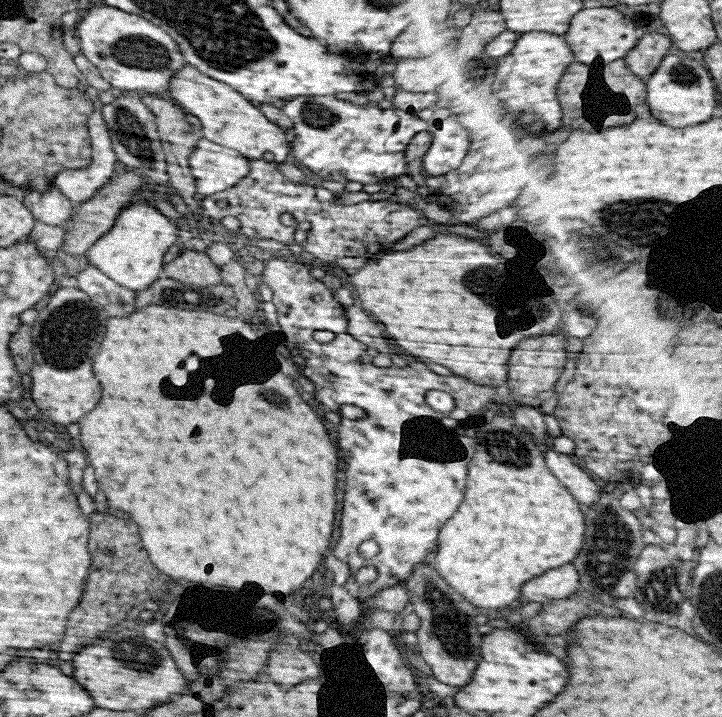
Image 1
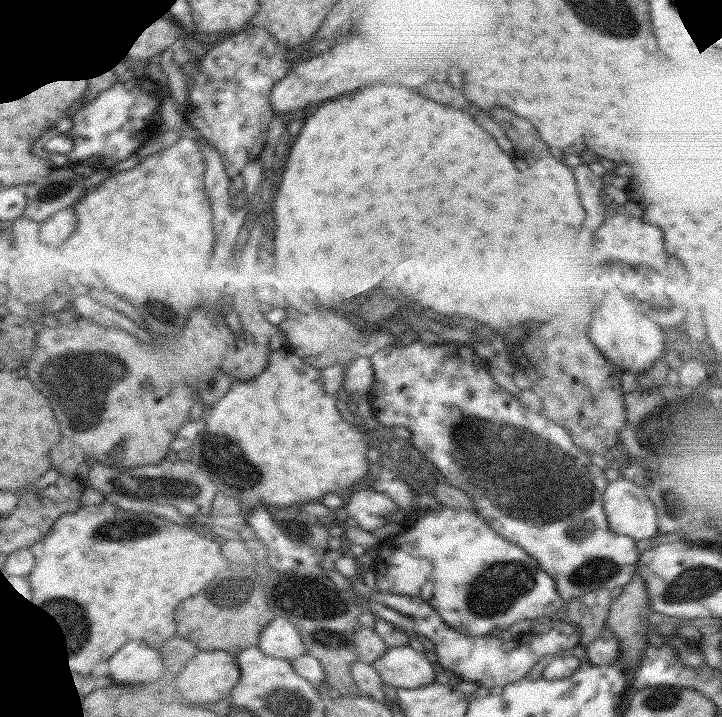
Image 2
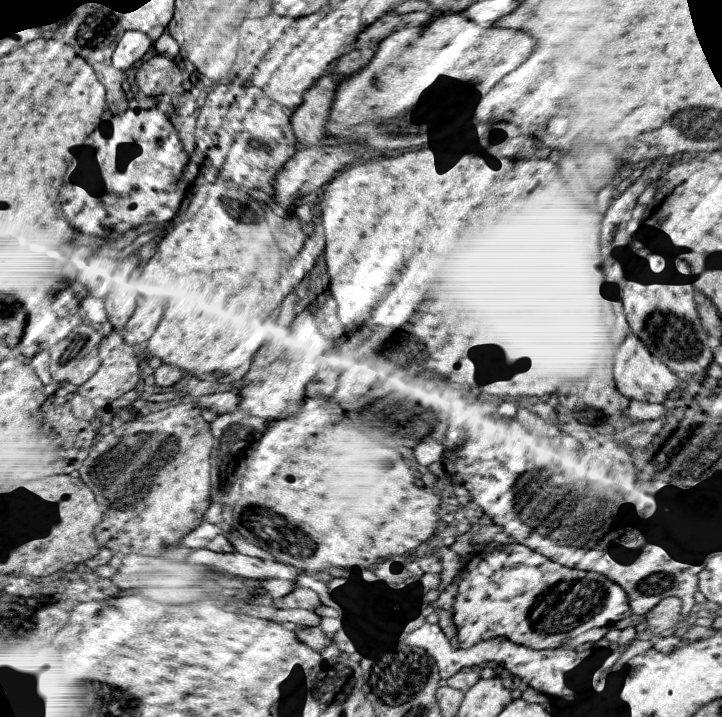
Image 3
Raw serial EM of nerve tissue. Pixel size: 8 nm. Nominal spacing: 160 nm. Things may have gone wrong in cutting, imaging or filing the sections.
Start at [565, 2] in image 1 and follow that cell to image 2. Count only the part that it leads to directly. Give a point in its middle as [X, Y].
[262, 675]

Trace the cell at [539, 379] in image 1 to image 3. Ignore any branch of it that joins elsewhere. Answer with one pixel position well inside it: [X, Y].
[272, 387]

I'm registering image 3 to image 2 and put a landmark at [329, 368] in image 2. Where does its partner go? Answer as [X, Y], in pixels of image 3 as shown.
[390, 428]

